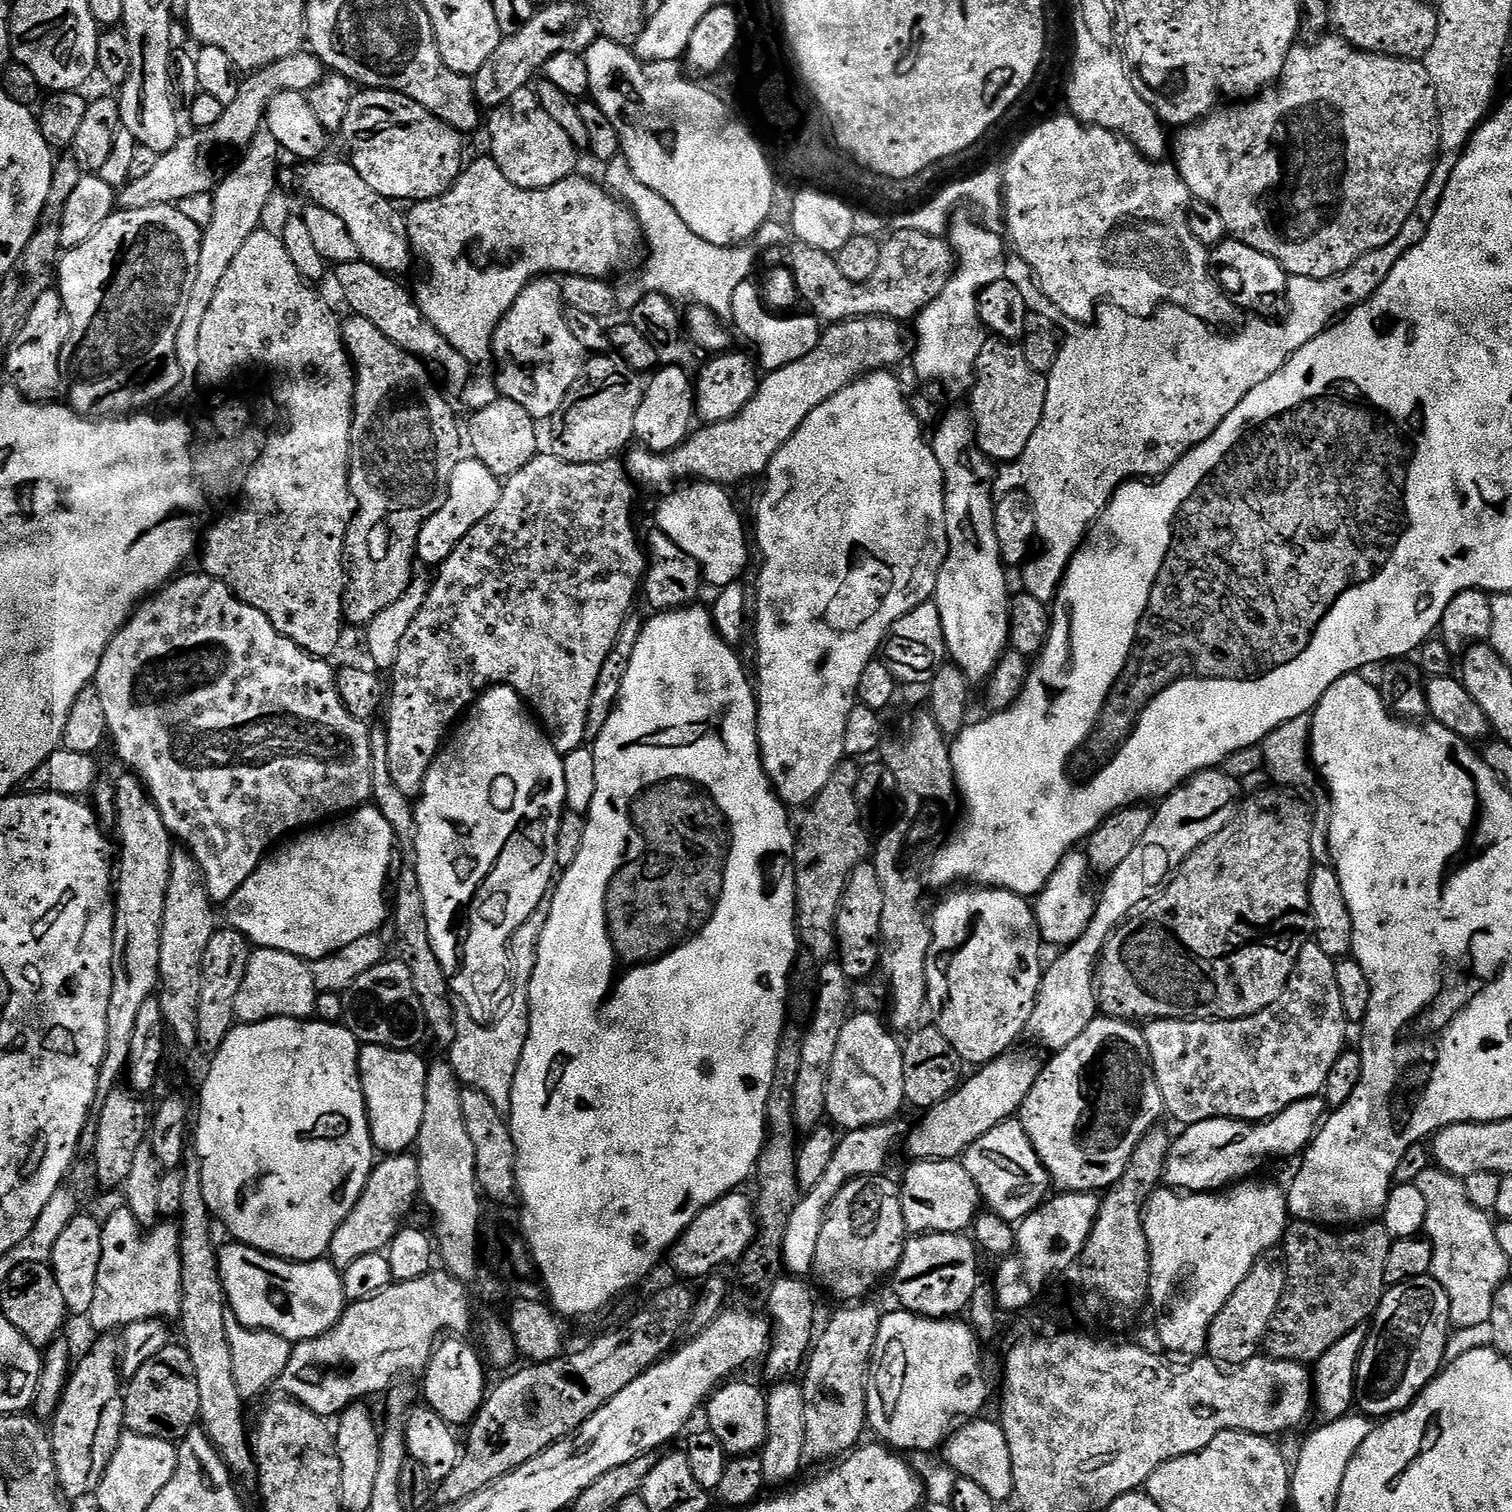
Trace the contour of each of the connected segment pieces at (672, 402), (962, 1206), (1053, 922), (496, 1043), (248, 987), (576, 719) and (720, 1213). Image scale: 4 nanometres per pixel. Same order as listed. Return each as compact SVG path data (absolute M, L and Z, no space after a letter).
M664 366L651 373L644 389L644 397L638 406L638 414L634 414L634 437L640 440L639 447L649 452L672 452L679 444L683 444L693 431L694 423L694 380L680 369L680 366Z
M917 1160L909 1163L908 1173L899 1181L902 1218L909 1233L967 1233L981 1211L982 1201L976 1183L966 1174L963 1163L955 1160Z
M1080 850L1068 852L1036 897L1033 912L1040 937L1047 945L1050 943L1057 948L1067 947L1085 932L1096 909L1095 895L1087 888L1088 876L1090 877L1090 869L1087 855Z
M469 1023L468 1028L457 1027L456 1041L450 1049L450 1063L461 1085L482 1090L496 1109L508 1114L512 1111L514 1074L522 1058L523 1042L517 1036L491 1036L487 1026Z
M256 948L248 957L248 969L234 998L235 1019L242 1024L257 1024L274 1018L310 1020L317 1015L316 998L318 991L309 961L282 950Z
M537 454L529 464L522 466L522 470L518 470L518 474L509 476L503 481L500 501L494 506L494 510L490 510L490 514L486 514L486 518L482 518L482 522L478 522L478 526L470 530L470 534L466 534L466 538L462 538L462 542L458 542L450 558L446 558L444 563L439 565L437 572L440 573L437 574L436 581L427 589L414 622L410 622L410 630L402 634L396 661L392 663L390 669L392 692L390 688L390 695L386 700L386 712L388 708L386 731L390 778L394 786L410 798L415 797L423 788L424 776L436 761L436 756L440 753L453 725L471 709L481 692L495 688L497 684L505 684L507 688L512 688L520 695L520 699L531 709L535 719L542 725L556 752L567 754L578 750L585 743L590 698L594 694L598 674L610 650L616 644L616 635L629 617L628 610L632 602L638 598L638 589L641 587L642 577L646 571L646 556L641 545L640 548L636 545L636 536L632 533L633 485L623 475L620 477L607 472L604 464L571 464L557 460L555 455L547 455Z
M743 1191L728 1192L718 1202L706 1206L694 1218L694 1222L681 1234L670 1249L670 1261L680 1276L688 1280L703 1281L719 1273L727 1264L735 1265L752 1243L756 1234L756 1214L754 1200L750 1195L743 1196Z

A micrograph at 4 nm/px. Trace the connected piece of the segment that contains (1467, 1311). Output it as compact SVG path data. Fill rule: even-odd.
M1435 1166L1418 1174L1415 1184L1422 1190L1422 1198L1426 1198L1424 1232L1432 1242L1430 1275L1450 1298L1451 1327L1483 1329L1494 1306L1494 1294L1509 1279L1508 1256L1496 1237L1493 1217L1466 1198L1463 1180Z

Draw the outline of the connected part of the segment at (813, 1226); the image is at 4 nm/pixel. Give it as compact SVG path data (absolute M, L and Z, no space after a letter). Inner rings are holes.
M884 1123L872 1125L869 1128L845 1131L839 1137L834 1150L834 1158L830 1158L830 1167L826 1169L826 1174L822 1174L817 1185L807 1189L801 1195L800 1201L794 1206L794 1212L790 1216L789 1226L786 1227L783 1267L788 1272L792 1271L789 1273L793 1277L804 1278L813 1271L812 1263L814 1254L818 1250L818 1234L822 1234L824 1213L834 1202L834 1198L838 1198L840 1191L850 1181L860 1176L879 1176L885 1171L884 1167L887 1166L888 1159L892 1156L892 1147L899 1140L901 1143L906 1132L906 1128L898 1123Z

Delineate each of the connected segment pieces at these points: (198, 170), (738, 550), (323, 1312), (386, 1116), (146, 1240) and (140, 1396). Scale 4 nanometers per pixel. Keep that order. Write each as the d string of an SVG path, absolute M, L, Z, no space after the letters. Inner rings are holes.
M308 50L290 54L290 58L282 58L270 66L260 69L259 72L251 73L241 83L234 102L224 106L222 118L218 118L218 122L214 122L214 126L189 131L189 136L187 133L169 152L161 152L157 155L154 166L150 169L150 174L145 174L143 178L137 180L129 180L123 188L119 189L119 207L124 210L142 210L146 206L158 206L159 204L179 205L180 201L186 198L194 198L194 194L211 193L216 185L224 179L233 161L241 155L242 150L247 148L248 143L261 131L268 114L269 100L277 92L303 92L306 94L318 81L323 80L325 75L324 65L321 64L317 56L313 56Z
M692 482L689 483L687 486L680 486L677 487L675 490L669 491L667 493L668 496L665 498L664 501L661 502L660 505L656 508L656 525L655 527L659 529L659 531L664 532L666 538L670 538L670 542L674 542L674 546L678 546L681 548L683 552L686 553L687 556L691 558L692 561L700 567L700 574L701 577L705 581L708 580L710 583L713 584L713 589L719 590L725 588L726 586L730 586L731 584L737 583L741 579L740 575L744 572L744 567L748 564L748 544L750 548L750 540L744 537L744 526L740 522L739 516L736 514L735 510L730 506L729 500L726 498L725 489L718 484L705 484L703 482Z
M228 1242L218 1252L220 1258L220 1277L224 1287L224 1297L228 1300L230 1311L236 1315L238 1322L247 1328L261 1328L267 1332L278 1334L282 1338L299 1342L313 1340L326 1334L340 1321L344 1313L344 1277L341 1269L335 1268L327 1258L319 1260L280 1260L276 1256L268 1256L256 1248L239 1242Z
M365 1044L360 1049L358 1070L360 1085L364 1095L364 1105L368 1111L368 1129L372 1135L372 1146L380 1154L404 1154L415 1145L422 1130L422 1114L426 1110L426 1078L428 1077L427 1059L420 1057L416 1050L394 1050L386 1046Z
M120 1206L117 1212L112 1212L102 1224L102 1262L98 1262L98 1282L94 1286L94 1306L90 1306L86 1317L87 1323L90 1322L97 1328L97 1333L112 1334L117 1330L123 1330L129 1324L134 1322L142 1322L143 1320L158 1320L161 1318L179 1317L180 1315L180 1230L175 1223L161 1222L155 1228L145 1231L141 1228L140 1223L134 1218L134 1214L130 1214L127 1206Z
M183 1346L163 1348L142 1366L142 1370L130 1377L123 1397L124 1426L127 1431L173 1442L183 1440L186 1433L197 1427L200 1419L198 1378L194 1376L188 1349Z

